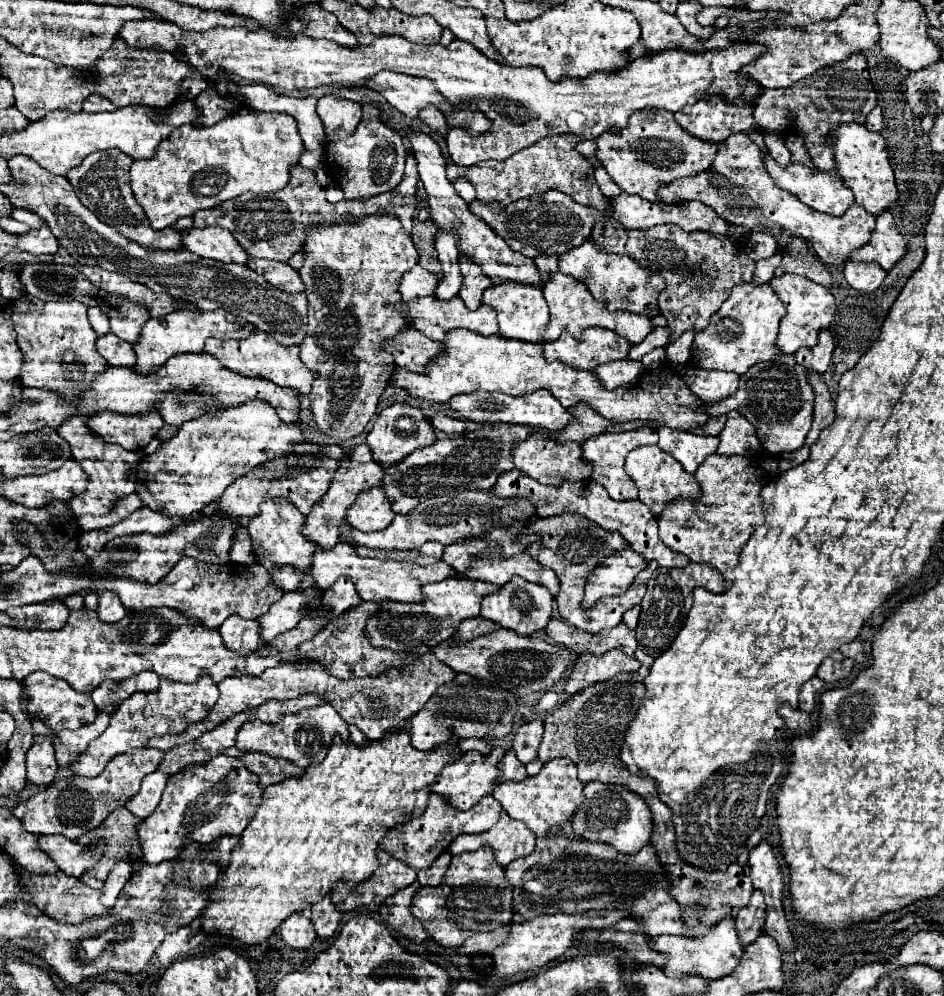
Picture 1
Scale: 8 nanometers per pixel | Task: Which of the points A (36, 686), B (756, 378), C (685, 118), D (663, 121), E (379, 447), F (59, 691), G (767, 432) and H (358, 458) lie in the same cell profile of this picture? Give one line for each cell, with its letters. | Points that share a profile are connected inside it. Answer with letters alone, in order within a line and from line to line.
A F
B G
C
D
E
H

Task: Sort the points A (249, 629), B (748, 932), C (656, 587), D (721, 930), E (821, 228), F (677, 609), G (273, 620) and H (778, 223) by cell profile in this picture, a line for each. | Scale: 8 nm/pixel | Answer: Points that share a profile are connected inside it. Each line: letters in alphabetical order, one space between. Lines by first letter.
A
B
C F
D
E H
G

